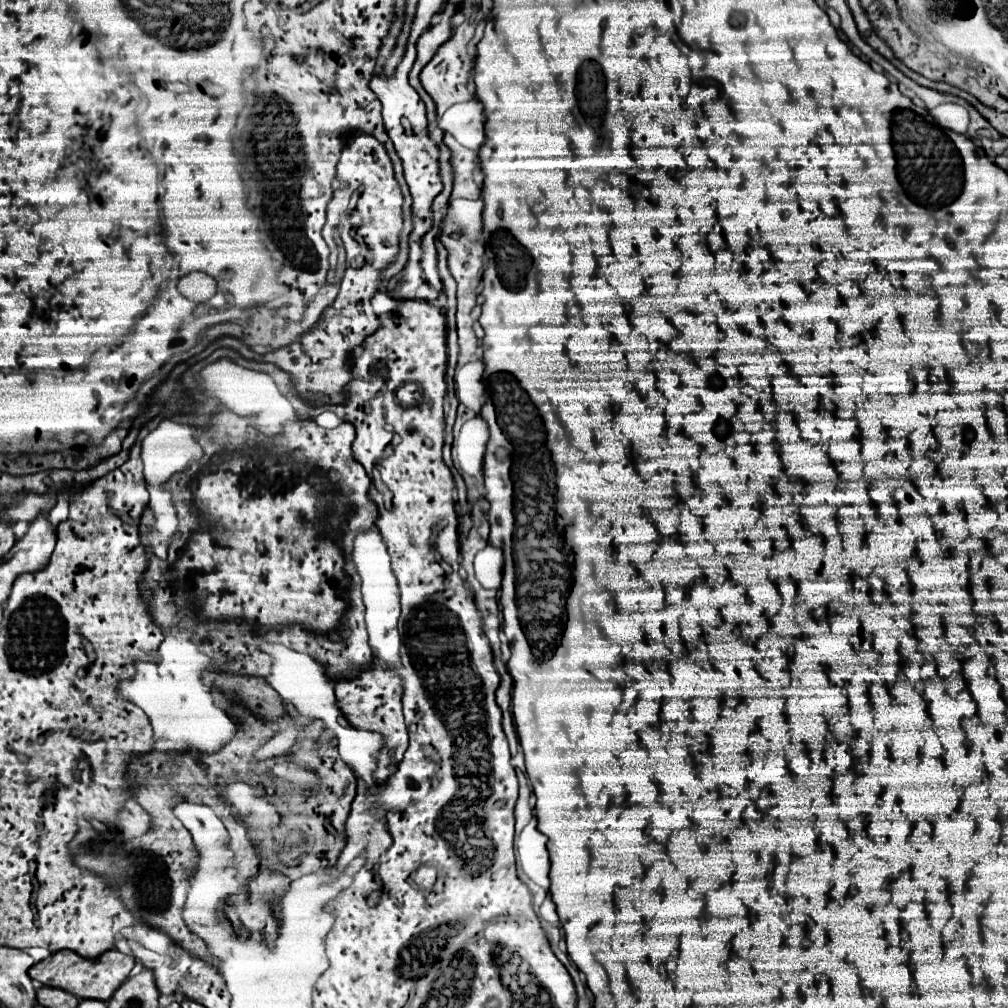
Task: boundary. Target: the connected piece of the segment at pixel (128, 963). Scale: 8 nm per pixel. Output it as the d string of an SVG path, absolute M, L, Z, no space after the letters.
M59 950L51 954L47 960L37 962L31 966L29 976L33 980L39 980L43 986L53 986L53 988L63 988L77 998L95 998L95 1000L109 1000L111 994L127 980L129 972L135 966L135 958L127 956L119 950L107 950L97 958L83 958L73 950Z

